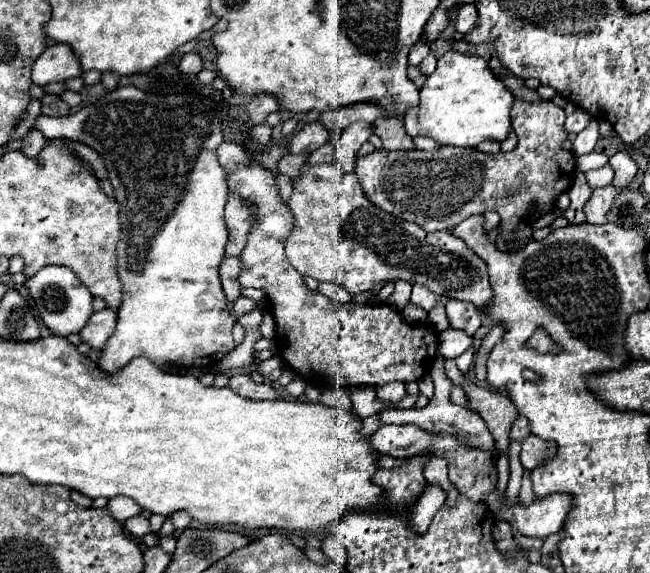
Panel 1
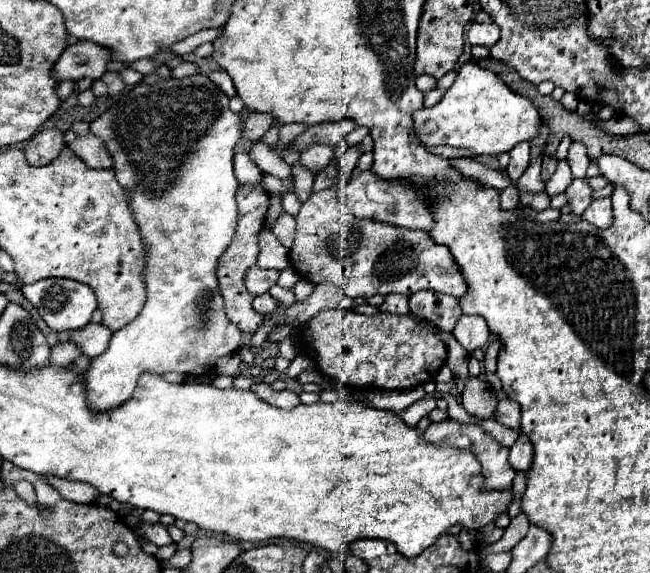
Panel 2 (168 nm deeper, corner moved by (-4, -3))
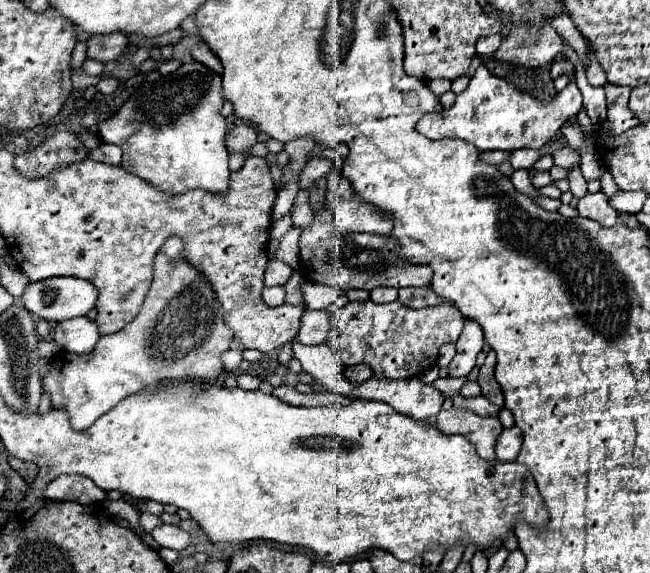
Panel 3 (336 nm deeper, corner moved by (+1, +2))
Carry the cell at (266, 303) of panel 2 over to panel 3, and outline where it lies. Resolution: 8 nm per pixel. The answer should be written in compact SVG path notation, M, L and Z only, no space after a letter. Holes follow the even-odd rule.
M275 286L275 288L265 288L263 290L263 300L267 306L279 306L285 304L285 288Z

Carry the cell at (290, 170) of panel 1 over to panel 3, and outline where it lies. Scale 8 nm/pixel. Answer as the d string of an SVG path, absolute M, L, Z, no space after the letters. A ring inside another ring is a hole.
M299 190L297 198L293 202L293 208L291 208L291 218L293 218L293 226L297 226L301 230L313 222L313 210L309 206L309 198L307 198L305 190Z

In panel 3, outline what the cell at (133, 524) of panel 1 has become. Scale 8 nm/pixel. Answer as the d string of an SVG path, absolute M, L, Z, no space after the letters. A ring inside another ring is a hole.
M161 524L151 532L151 536L155 538L155 542L159 546L165 546L171 550L185 550L189 546L189 534L185 530L181 530L179 526Z

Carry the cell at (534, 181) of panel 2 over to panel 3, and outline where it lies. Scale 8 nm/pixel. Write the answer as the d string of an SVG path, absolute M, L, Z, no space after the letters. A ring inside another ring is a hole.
M479 66L475 76L469 82L469 88L457 96L451 108L441 112L425 114L417 124L417 132L427 138L459 138L465 140L479 150L519 150L519 148L543 148L559 128L581 110L583 100L575 82L571 82L565 90L557 93L551 102L539 102L529 92L517 88L513 82L507 82L495 74L487 66Z

